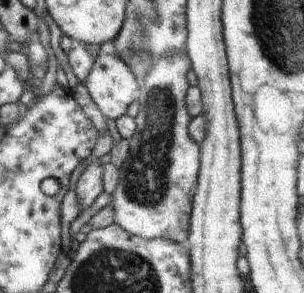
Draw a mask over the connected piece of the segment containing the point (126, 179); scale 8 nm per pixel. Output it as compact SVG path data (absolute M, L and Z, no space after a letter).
M186 51L166 53L155 68L147 75L138 96L139 125L136 135L130 140L130 159L121 167L121 179L114 193L112 205L116 211L116 223L126 231L146 239L166 238L186 244L188 221L194 189L201 169L201 148L190 137L189 125L192 118L186 107L186 94L189 91L187 74L191 67Z

